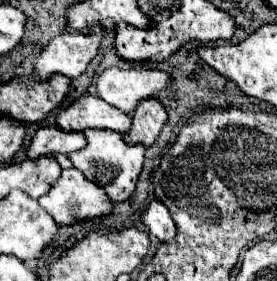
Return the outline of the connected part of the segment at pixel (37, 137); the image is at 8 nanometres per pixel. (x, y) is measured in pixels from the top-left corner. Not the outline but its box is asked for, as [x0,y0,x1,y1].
[28,127,86,161]

